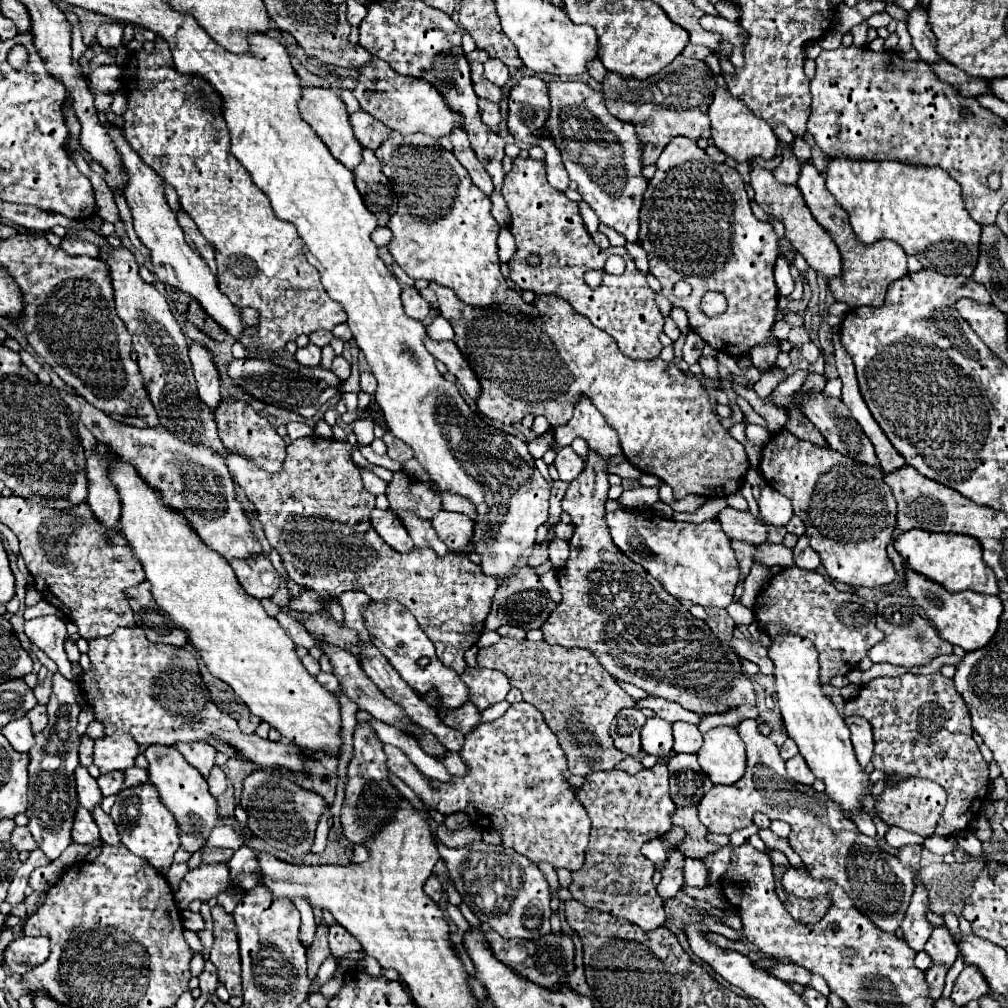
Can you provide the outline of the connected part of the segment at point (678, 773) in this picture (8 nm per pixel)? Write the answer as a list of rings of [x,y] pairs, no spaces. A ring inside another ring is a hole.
[[[674,754],[668,760],[670,770],[670,796],[678,808],[698,806],[704,794],[714,786],[700,768],[696,756]]]

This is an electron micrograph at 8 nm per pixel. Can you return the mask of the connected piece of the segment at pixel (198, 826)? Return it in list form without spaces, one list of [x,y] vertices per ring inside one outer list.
[[[148,746],[144,756],[150,764],[148,766],[150,782],[160,792],[162,804],[174,814],[180,830],[184,834],[194,834],[202,840],[208,840],[208,836],[220,816],[218,816],[218,802],[210,794],[204,776],[198,770],[192,770],[192,766],[188,766],[188,762],[184,762],[184,756],[174,746]]]

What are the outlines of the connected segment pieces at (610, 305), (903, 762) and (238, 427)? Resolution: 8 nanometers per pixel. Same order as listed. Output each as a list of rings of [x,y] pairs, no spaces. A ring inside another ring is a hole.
[[[514,158],[512,170],[504,178],[502,196],[512,212],[510,232],[516,238],[516,254],[510,264],[510,278],[516,282],[520,290],[530,290],[536,296],[554,294],[570,302],[578,314],[590,318],[594,326],[608,332],[618,348],[624,354],[630,354],[634,360],[652,360],[658,358],[662,350],[660,334],[664,328],[664,318],[656,304],[656,292],[646,284],[644,274],[632,266],[632,258],[622,246],[602,250],[592,242],[582,216],[578,212],[578,204],[566,198],[564,192],[552,188],[546,180],[546,166],[542,160],[534,158]],[[528,254],[540,256],[540,266],[530,268],[526,258]],[[610,254],[620,254],[626,260],[626,272],[622,276],[612,276],[604,272],[604,262]],[[588,270],[602,272],[602,284],[598,288],[590,288],[584,282],[584,274]]]
[[[912,672],[894,678],[888,676],[874,678],[862,686],[856,698],[846,702],[844,716],[862,716],[872,724],[874,742],[876,742],[872,764],[874,768],[884,772],[888,786],[894,786],[894,782],[902,782],[914,776],[914,778],[926,778],[938,782],[948,792],[948,804],[936,826],[936,836],[948,838],[966,832],[970,828],[972,818],[976,818],[978,810],[982,808],[982,802],[988,798],[990,780],[988,780],[988,764],[984,762],[978,744],[972,738],[970,710],[962,700],[962,696],[956,692],[952,678],[946,678],[944,674],[920,676]]]
[[[222,398],[222,402],[216,408],[216,424],[220,440],[228,450],[236,450],[238,454],[250,458],[258,468],[262,468],[268,474],[278,474],[286,460],[286,444],[278,436],[274,424],[266,416],[260,416],[250,404],[238,398]]]

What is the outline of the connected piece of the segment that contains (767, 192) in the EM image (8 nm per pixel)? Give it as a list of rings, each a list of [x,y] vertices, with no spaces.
[[[756,162],[750,166],[750,176],[752,176],[750,186],[754,190],[754,200],[758,202],[758,206],[766,214],[778,218],[784,224],[786,238],[806,258],[808,266],[814,272],[822,274],[826,280],[840,278],[840,274],[842,274],[842,256],[840,256],[834,240],[830,238],[830,234],[810,214],[810,210],[808,210],[808,206],[806,206],[806,202],[804,202],[804,198],[802,198],[802,194],[798,190],[798,186],[780,186],[780,182],[776,182],[772,172],[760,168]]]

